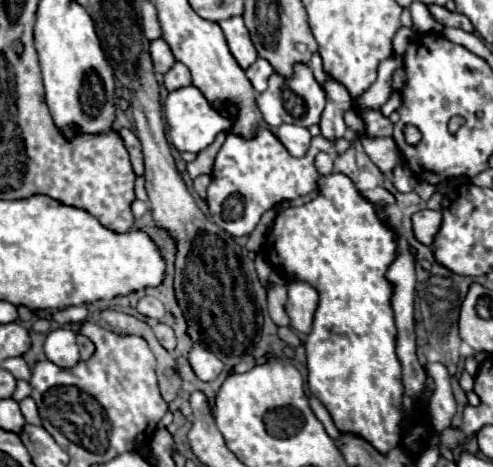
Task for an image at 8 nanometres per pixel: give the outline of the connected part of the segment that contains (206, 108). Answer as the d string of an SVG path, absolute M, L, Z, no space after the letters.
M189 84L189 86L183 86L179 90L173 90L169 92L165 104L163 104L163 112L165 112L165 120L167 120L167 126L169 126L169 138L171 138L171 144L179 150L179 152L201 152L203 148L207 148L215 136L219 132L229 132L231 126L235 124L235 118L239 114L239 110L225 102L223 108L227 110L227 114L221 114L205 96L203 92Z

